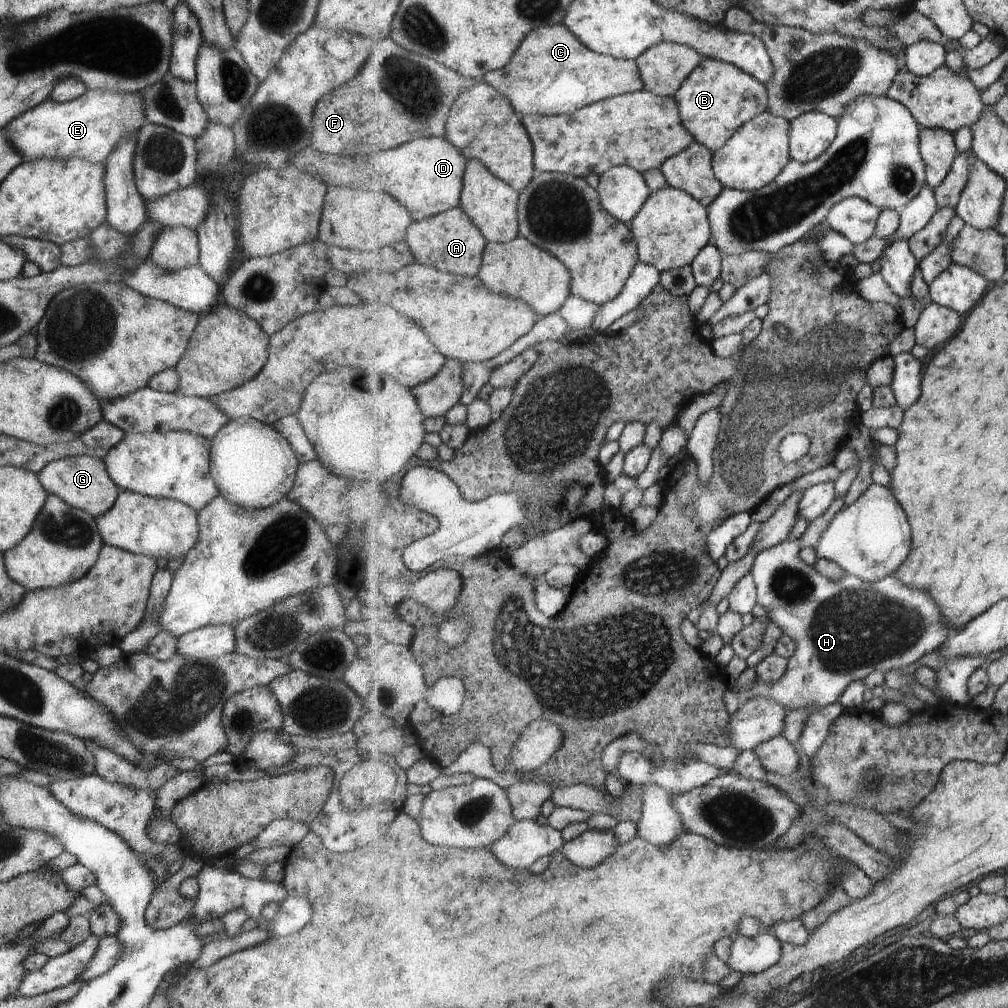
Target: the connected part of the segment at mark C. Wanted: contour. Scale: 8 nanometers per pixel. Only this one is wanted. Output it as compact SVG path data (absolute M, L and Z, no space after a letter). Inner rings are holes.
M564 23L537 27L526 37L512 61L505 67L488 72L483 80L502 92L521 115L568 115L609 97L626 95L646 88L638 62L600 55L587 48Z

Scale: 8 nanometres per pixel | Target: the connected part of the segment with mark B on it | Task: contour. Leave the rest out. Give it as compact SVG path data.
M706 58L683 83L674 99L680 105L680 117L684 127L693 135L695 141L705 145L711 152L719 151L745 123L768 110L768 88L737 65L719 59Z

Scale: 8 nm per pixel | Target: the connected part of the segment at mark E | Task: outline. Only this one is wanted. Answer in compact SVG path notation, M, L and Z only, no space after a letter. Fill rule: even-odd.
M86 89L77 98L62 103L49 98L13 117L5 124L5 138L23 159L83 159L102 163L114 144L127 135L135 136L143 125L141 92L120 93L103 89Z

